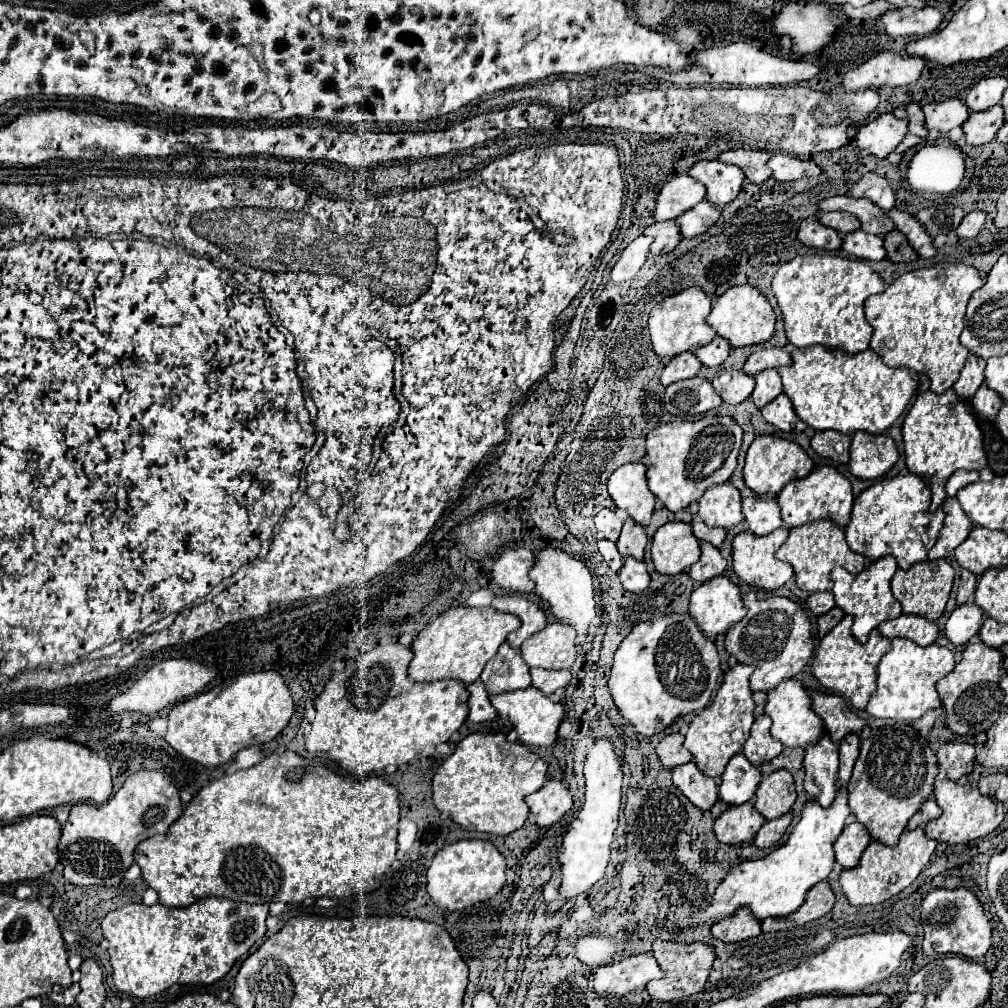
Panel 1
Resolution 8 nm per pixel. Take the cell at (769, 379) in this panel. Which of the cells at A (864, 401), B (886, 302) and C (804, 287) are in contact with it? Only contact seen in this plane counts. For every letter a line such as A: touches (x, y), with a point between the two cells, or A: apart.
A: touches (780, 380)
B: apart
C: apart

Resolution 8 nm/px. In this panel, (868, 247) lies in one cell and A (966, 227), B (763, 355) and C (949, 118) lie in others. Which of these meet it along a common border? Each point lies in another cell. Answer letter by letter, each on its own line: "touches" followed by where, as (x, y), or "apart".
A: apart
B: apart
C: apart

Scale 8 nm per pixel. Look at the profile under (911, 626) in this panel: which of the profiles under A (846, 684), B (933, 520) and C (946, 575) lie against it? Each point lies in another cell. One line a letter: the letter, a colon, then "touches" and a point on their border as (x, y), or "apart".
A: touches (883, 634)
B: apart
C: touches (919, 615)

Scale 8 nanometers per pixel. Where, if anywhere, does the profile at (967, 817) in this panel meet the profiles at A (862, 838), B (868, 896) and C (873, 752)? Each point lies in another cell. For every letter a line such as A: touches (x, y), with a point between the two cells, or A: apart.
A: apart
B: touches (925, 833)
C: touches (921, 804)

